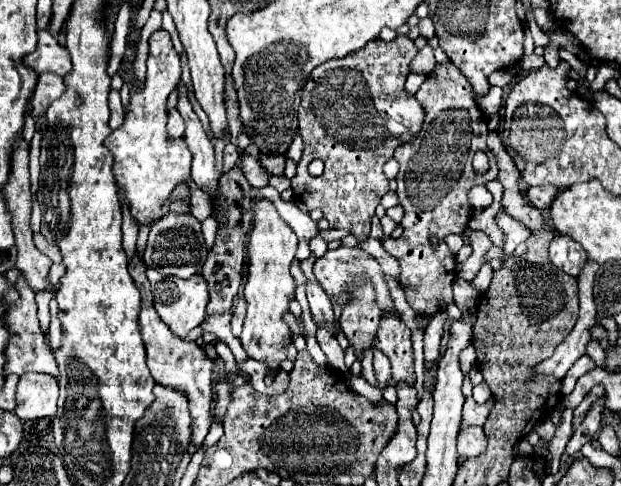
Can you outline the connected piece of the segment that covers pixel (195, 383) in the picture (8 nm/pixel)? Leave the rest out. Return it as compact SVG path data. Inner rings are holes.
M135 252L135 256L129 262L129 274L135 282L135 286L141 292L141 312L139 312L139 326L141 329L141 336L147 348L147 366L151 370L151 376L155 378L155 382L165 384L165 386L173 386L177 390L183 390L189 398L189 412L193 418L193 438L189 444L189 454L193 454L197 450L197 446L203 444L209 426L213 422L213 414L211 414L211 406L213 406L213 380L211 380L211 372L213 372L213 362L211 358L195 344L195 342L185 342L173 336L173 332L169 327L157 316L155 308L153 308L153 300L151 300L151 284L145 276L147 272L147 264L139 258L139 254ZM175 348L179 348L177 356L175 356ZM181 348L185 352L181 352Z

